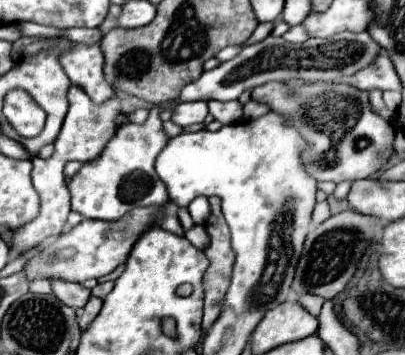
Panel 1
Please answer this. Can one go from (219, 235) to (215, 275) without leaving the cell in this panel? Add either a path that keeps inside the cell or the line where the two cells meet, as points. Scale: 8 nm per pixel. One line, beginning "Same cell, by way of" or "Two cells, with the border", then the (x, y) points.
Same cell, by way of (218, 255)

